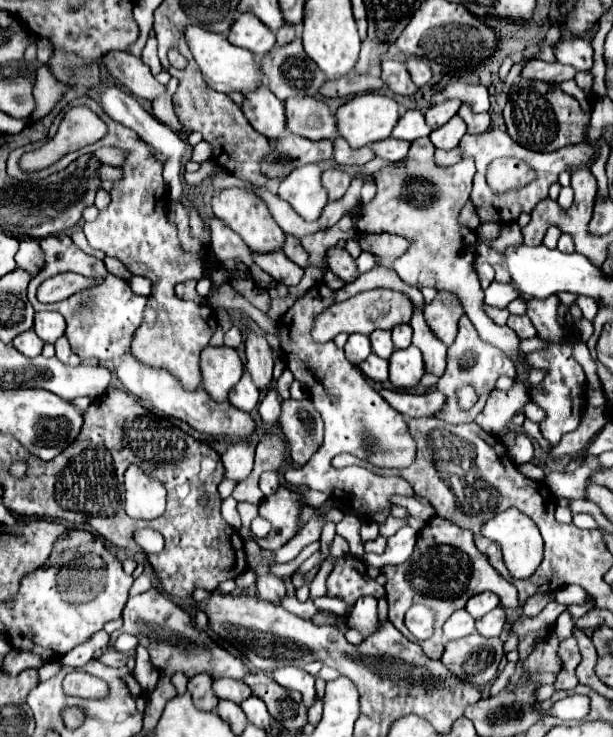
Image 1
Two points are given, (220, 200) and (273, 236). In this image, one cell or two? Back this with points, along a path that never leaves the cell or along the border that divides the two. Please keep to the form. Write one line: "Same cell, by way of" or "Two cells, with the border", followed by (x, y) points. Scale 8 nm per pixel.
Same cell, by way of (244, 216)

